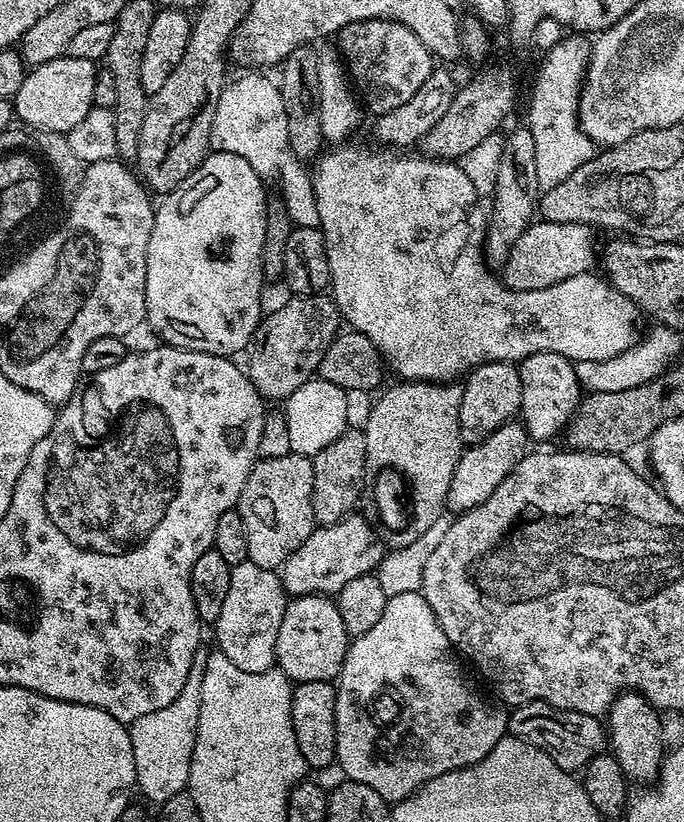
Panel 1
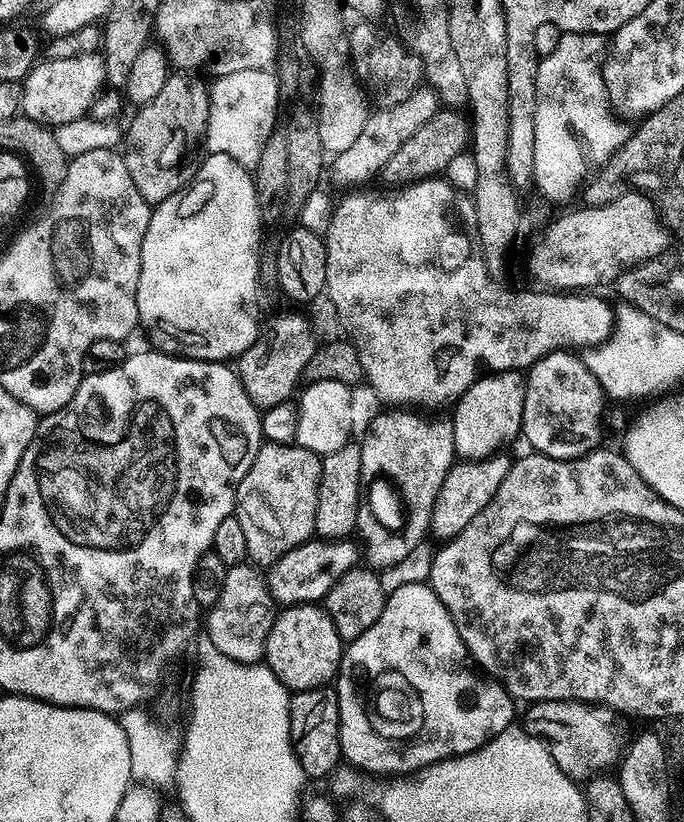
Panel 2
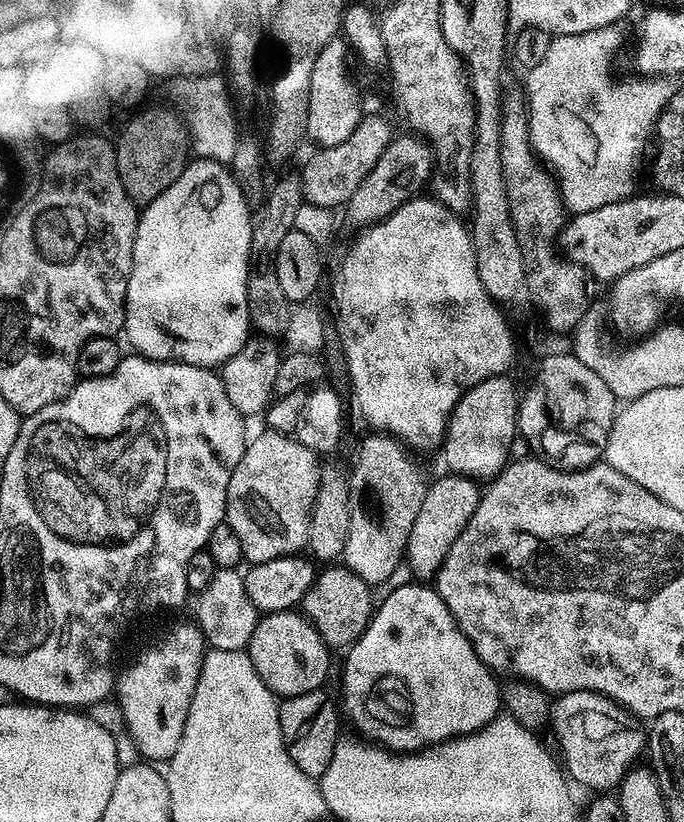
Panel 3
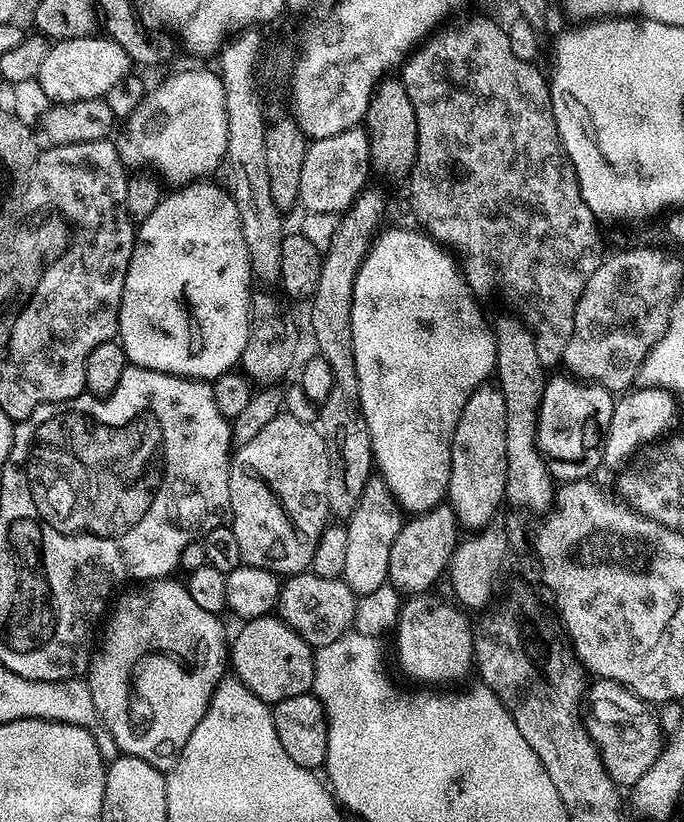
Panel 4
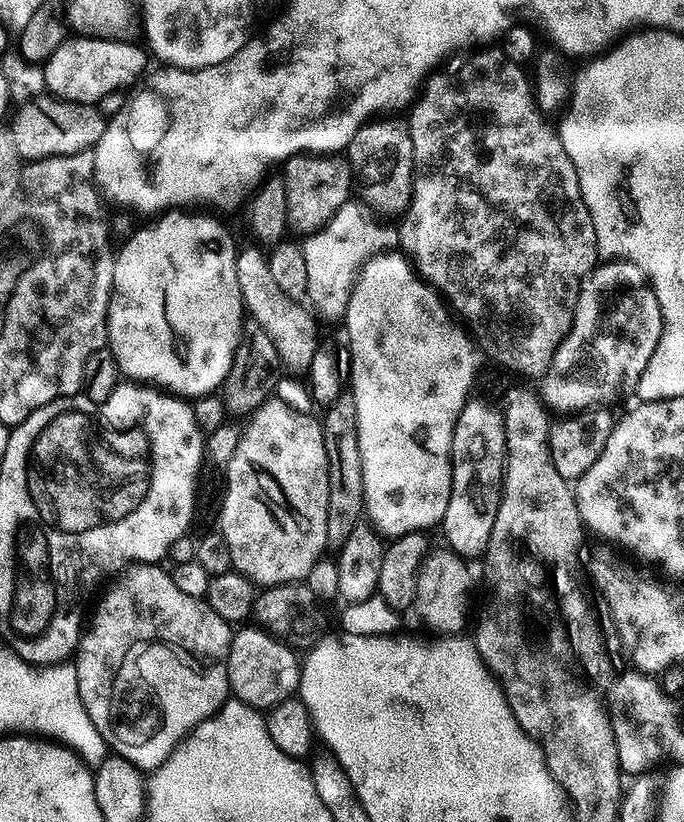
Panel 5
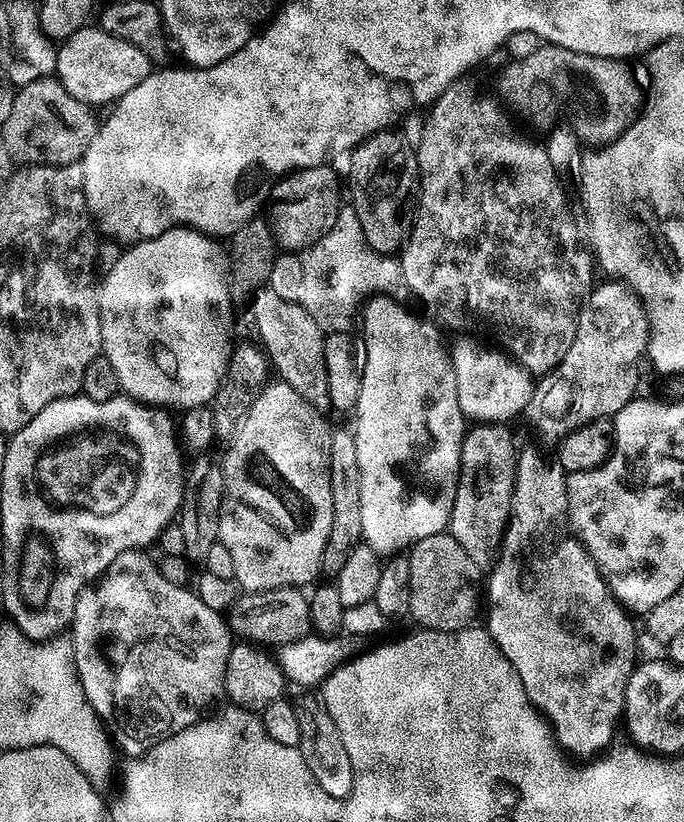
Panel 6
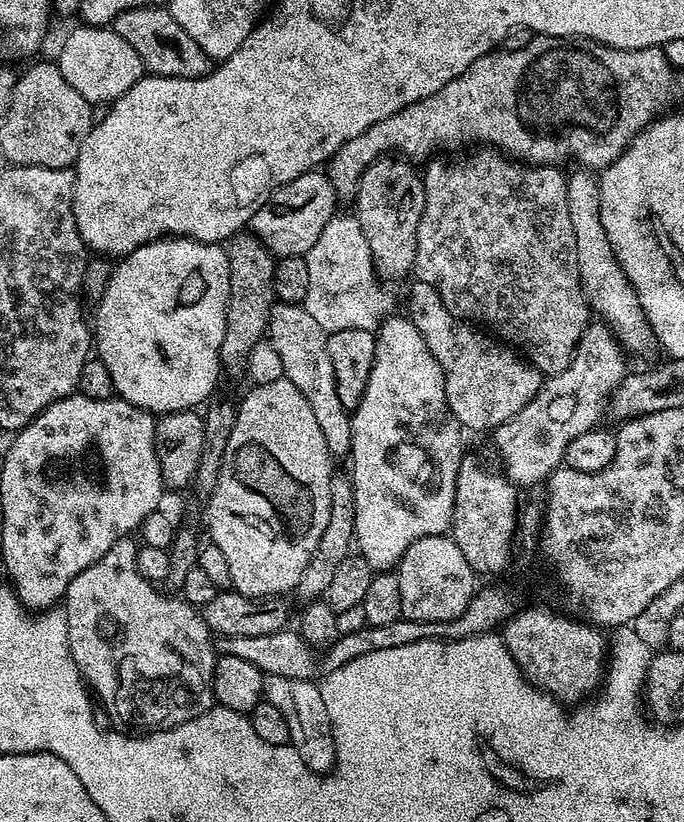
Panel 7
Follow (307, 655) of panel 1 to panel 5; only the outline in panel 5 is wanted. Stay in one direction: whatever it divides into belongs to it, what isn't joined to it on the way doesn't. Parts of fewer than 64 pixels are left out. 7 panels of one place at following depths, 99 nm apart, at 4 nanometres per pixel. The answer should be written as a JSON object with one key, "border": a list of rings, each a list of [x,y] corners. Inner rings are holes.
{"border":[[[259,626],[248,627],[241,627],[230,642],[228,687],[235,699],[250,705],[251,708],[267,710],[278,702],[293,699],[299,693],[302,660],[292,645],[285,644]]]}

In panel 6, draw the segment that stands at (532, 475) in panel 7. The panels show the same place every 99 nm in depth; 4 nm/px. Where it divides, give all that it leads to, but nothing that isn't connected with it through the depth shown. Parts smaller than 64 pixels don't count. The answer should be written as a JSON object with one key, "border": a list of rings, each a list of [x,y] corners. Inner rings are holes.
{"border":[[[608,278],[603,281],[605,284],[597,283],[595,287],[593,287],[592,291],[588,293],[587,296],[584,297],[584,305],[580,307],[580,317],[578,318],[578,322],[576,323],[576,333],[574,334],[574,342],[570,342],[570,350],[566,350],[566,354],[562,358],[562,362],[558,362],[558,366],[550,372],[545,372],[543,376],[539,377],[538,383],[535,385],[533,390],[533,396],[531,402],[528,404],[526,409],[527,416],[530,416],[531,422],[536,426],[537,430],[541,432],[542,435],[545,436],[548,440],[553,440],[553,442],[559,441],[566,434],[570,434],[574,431],[575,428],[580,428],[583,424],[589,424],[592,420],[603,420],[605,418],[615,417],[616,412],[618,410],[622,410],[622,406],[626,406],[629,402],[633,400],[633,398],[637,395],[636,387],[640,384],[640,360],[642,364],[642,357],[647,353],[648,350],[648,333],[650,331],[649,323],[648,323],[648,309],[640,295],[639,292],[636,291],[635,288],[629,286],[627,283],[621,282],[616,278]]]}

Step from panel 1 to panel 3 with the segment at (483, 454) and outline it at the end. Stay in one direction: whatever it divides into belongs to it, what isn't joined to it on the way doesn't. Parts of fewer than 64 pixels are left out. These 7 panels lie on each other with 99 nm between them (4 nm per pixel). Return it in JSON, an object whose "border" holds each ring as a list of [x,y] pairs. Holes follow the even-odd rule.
{"border":[[[443,474],[436,481],[427,485],[422,498],[422,510],[418,510],[418,518],[414,518],[414,526],[410,526],[410,538],[406,563],[413,577],[420,582],[428,582],[442,566],[446,554],[450,554],[450,546],[458,542],[458,534],[466,530],[466,522],[478,510],[478,502],[482,495],[481,487],[466,476]]]}

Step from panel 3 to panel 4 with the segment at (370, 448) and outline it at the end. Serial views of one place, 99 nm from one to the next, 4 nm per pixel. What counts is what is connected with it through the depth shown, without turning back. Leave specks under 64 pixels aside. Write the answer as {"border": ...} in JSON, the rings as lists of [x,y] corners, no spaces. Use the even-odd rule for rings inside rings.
{"border":[[[373,474],[362,490],[358,506],[346,520],[346,570],[342,579],[357,597],[375,596],[383,589],[380,587],[388,584],[390,546],[394,546],[394,538],[398,538],[398,530],[402,530],[405,519],[405,513],[388,488],[387,481]]]}

